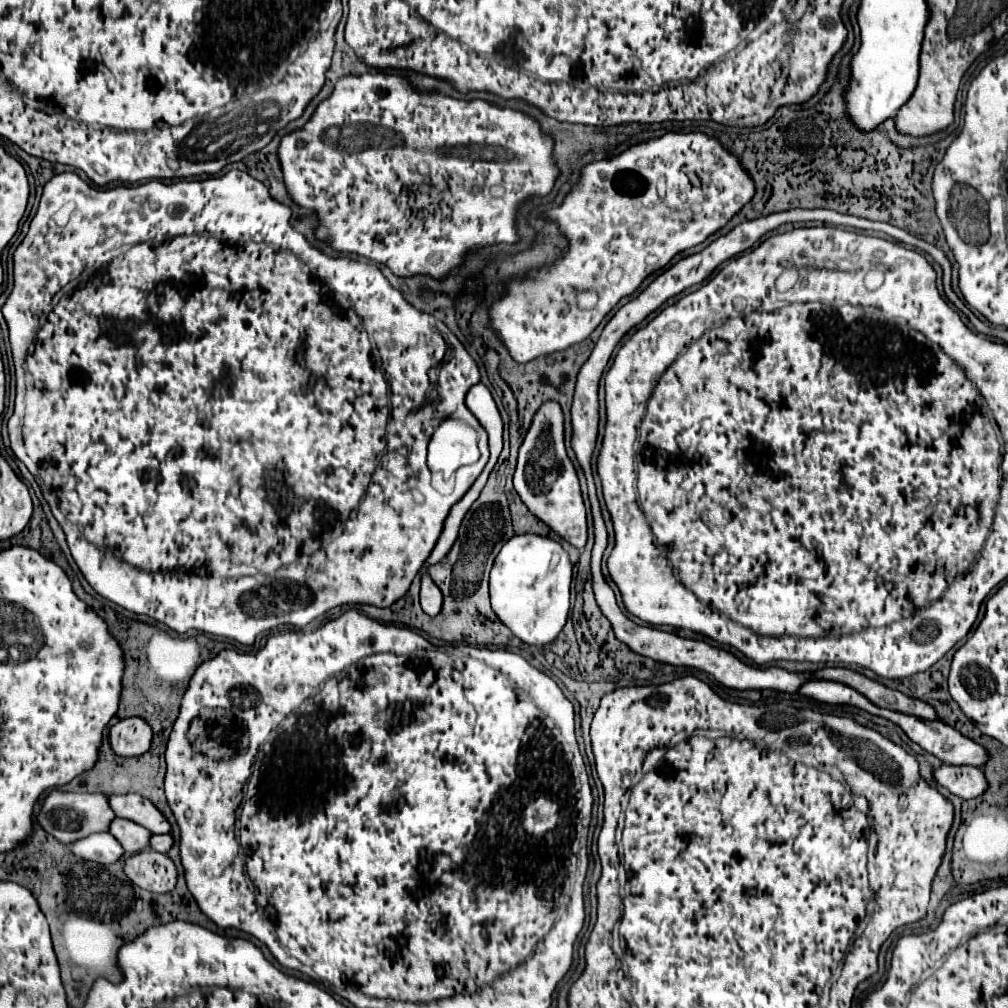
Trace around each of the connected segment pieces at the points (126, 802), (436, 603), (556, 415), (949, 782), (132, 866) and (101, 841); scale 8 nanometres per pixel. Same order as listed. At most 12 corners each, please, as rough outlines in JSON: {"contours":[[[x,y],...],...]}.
{"contours":[[[108,795],[116,817],[150,833],[168,833],[170,823],[142,795]],[[422,577],[420,605],[428,615],[442,607],[442,593],[432,577]],[[544,403],[518,453],[514,489],[576,549],[588,539],[558,403]],[[942,763],[932,771],[952,795],[974,799],[986,791],[978,767]],[[152,849],[126,857],[122,869],[134,885],[168,893],[174,863]],[[94,833],[70,845],[80,859],[110,865],[124,855],[110,833]]]}

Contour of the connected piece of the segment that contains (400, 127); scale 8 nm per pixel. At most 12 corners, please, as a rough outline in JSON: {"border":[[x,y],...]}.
{"border":[[338,79],[282,137],[316,237],[440,279],[516,241],[552,137]]}

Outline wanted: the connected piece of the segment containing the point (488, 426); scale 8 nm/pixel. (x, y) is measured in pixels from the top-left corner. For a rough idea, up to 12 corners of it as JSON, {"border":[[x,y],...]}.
{"border":[[484,383],[466,395],[466,407],[488,431],[490,461],[470,491],[472,503],[502,451],[502,417]]}

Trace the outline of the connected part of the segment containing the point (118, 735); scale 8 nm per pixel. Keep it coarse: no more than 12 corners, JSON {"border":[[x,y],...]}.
{"border":[[140,717],[110,727],[108,741],[118,757],[150,749],[152,729]]}

